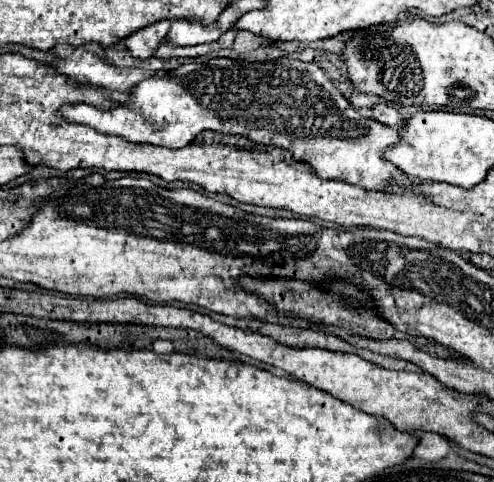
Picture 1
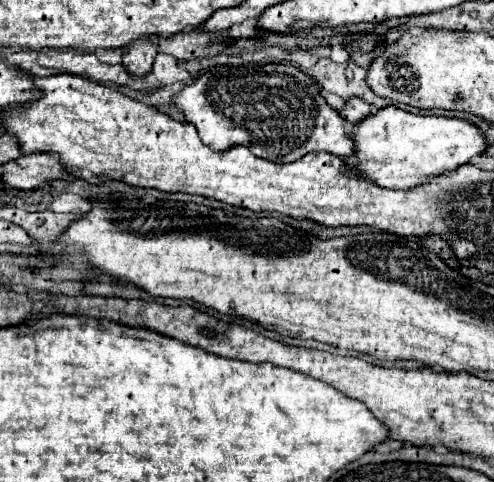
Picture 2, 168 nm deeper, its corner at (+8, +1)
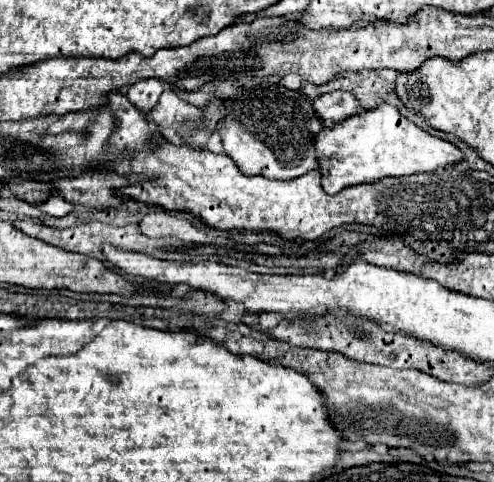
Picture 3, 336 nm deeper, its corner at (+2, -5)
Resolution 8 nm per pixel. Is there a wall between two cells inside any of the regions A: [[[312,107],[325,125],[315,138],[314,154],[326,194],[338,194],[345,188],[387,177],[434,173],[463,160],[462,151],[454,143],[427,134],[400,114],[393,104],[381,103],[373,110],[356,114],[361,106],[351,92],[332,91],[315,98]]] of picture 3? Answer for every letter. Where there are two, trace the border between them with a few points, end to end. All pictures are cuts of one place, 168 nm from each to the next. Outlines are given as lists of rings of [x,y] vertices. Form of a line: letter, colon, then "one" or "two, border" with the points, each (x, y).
A: two, border (356, 114), (340, 120), (325, 125)

